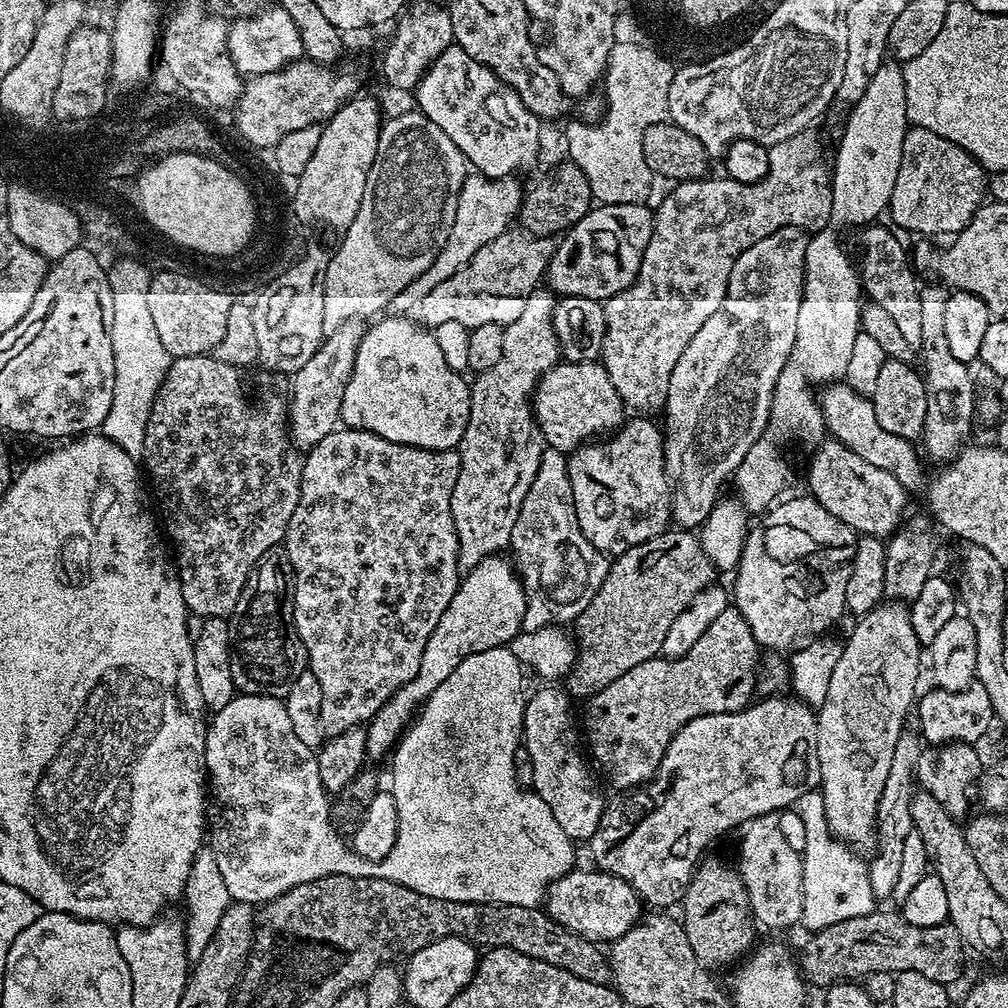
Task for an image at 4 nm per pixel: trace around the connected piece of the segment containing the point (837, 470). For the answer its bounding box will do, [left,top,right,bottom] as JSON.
[808,438,910,538]

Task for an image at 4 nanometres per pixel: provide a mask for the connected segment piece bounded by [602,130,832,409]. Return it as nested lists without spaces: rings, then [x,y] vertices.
[[[805,130],[786,138],[782,142],[773,144],[769,147],[768,153],[770,154],[770,170],[766,172],[766,178],[762,178],[756,184],[743,184],[727,178],[682,181],[672,188],[674,189],[673,192],[660,205],[655,205],[650,242],[646,246],[646,254],[642,254],[642,266],[638,270],[636,281],[626,290],[622,290],[611,296],[609,300],[603,301],[604,313],[606,314],[606,338],[604,339],[602,363],[606,374],[610,374],[610,382],[614,382],[614,390],[618,390],[618,394],[629,409],[663,409],[667,405],[670,374],[674,374],[674,366],[678,366],[678,358],[682,358],[686,346],[690,346],[690,338],[694,338],[694,334],[698,334],[698,330],[702,330],[706,318],[710,318],[710,314],[717,312],[722,306],[722,302],[727,298],[728,283],[730,282],[730,274],[734,270],[734,262],[743,252],[750,250],[750,246],[754,246],[754,242],[762,242],[762,238],[766,238],[778,230],[797,227],[801,222],[804,222],[800,220],[812,220],[812,228],[816,230],[826,226],[827,220],[830,218],[832,178],[829,165],[827,163],[824,165],[824,144],[820,141],[820,136],[816,130]]]

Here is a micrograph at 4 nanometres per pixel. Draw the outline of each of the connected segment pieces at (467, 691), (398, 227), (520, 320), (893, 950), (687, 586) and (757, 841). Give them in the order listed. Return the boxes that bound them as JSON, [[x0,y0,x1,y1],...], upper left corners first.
[[204,647,576,908],[322,111,470,330],[450,290,562,573],[798,910,964,986],[566,530,718,698],[738,813,802,929]]

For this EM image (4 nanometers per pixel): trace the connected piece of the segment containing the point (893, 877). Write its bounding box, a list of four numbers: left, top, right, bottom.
[867,730,922,898]

